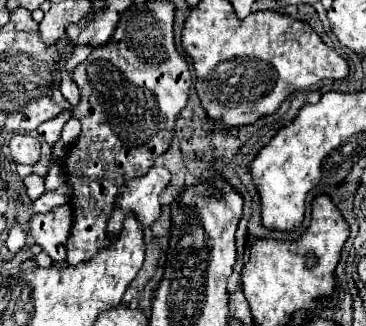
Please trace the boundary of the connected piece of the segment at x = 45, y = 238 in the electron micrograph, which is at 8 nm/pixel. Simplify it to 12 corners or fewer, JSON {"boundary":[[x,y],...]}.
{"boundary":[[68,207],[36,213],[30,233],[54,263],[66,263]]}

